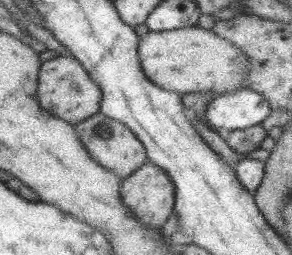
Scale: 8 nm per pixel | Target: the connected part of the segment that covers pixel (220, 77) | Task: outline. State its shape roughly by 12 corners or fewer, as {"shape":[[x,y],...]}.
{"shape":[[198,26],[148,31],[145,77],[177,94],[239,89],[245,56]]}

